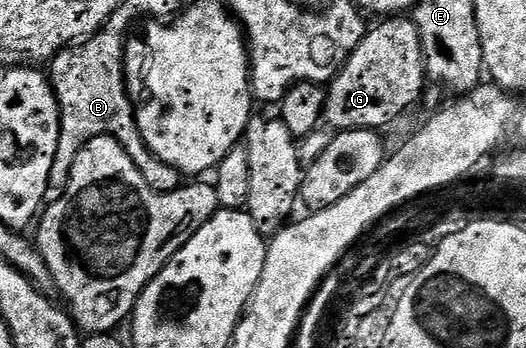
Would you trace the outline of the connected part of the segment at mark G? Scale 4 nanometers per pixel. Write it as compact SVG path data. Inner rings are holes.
M388 17L368 34L350 53L344 68L327 84L328 100L324 119L340 131L357 129L384 129L407 107L416 103L420 90L426 84L422 41L415 22L408 17Z

